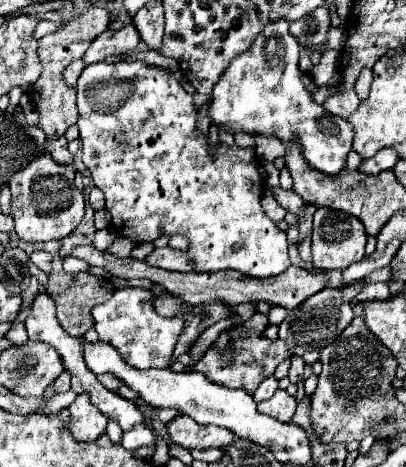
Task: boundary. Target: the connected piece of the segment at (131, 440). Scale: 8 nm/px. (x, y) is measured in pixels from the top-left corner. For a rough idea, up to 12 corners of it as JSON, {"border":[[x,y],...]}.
{"border":[[148,426],[124,434],[122,446],[138,450],[156,446],[156,436]]}

